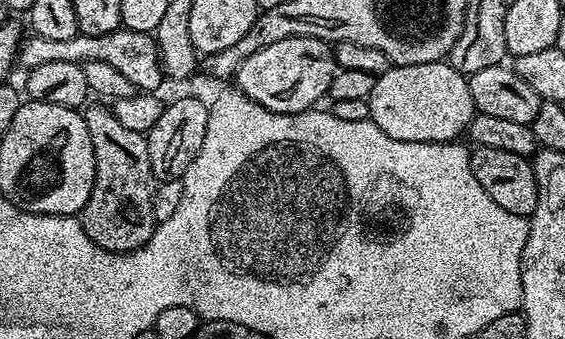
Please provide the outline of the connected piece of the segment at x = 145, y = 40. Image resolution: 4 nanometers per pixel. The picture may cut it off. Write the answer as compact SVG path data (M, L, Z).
M124 26L116 32L108 32L102 36L82 36L78 34L70 40L56 40L30 35L22 39L17 53L16 63L28 70L35 66L43 66L43 62L75 62L84 65L87 60L107 62L107 66L115 66L119 74L123 74L133 84L134 89L145 94L158 91L163 73L161 71L161 55L157 49L157 41L150 33L136 32Z

